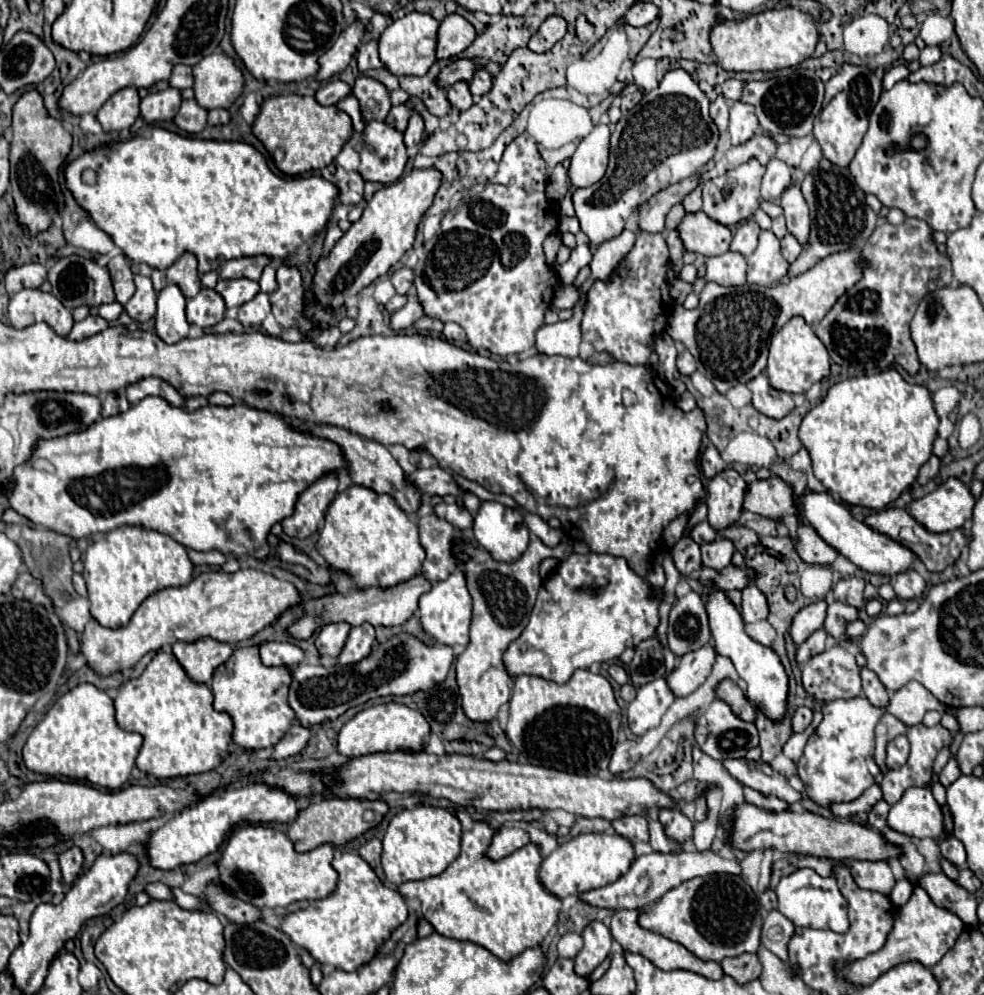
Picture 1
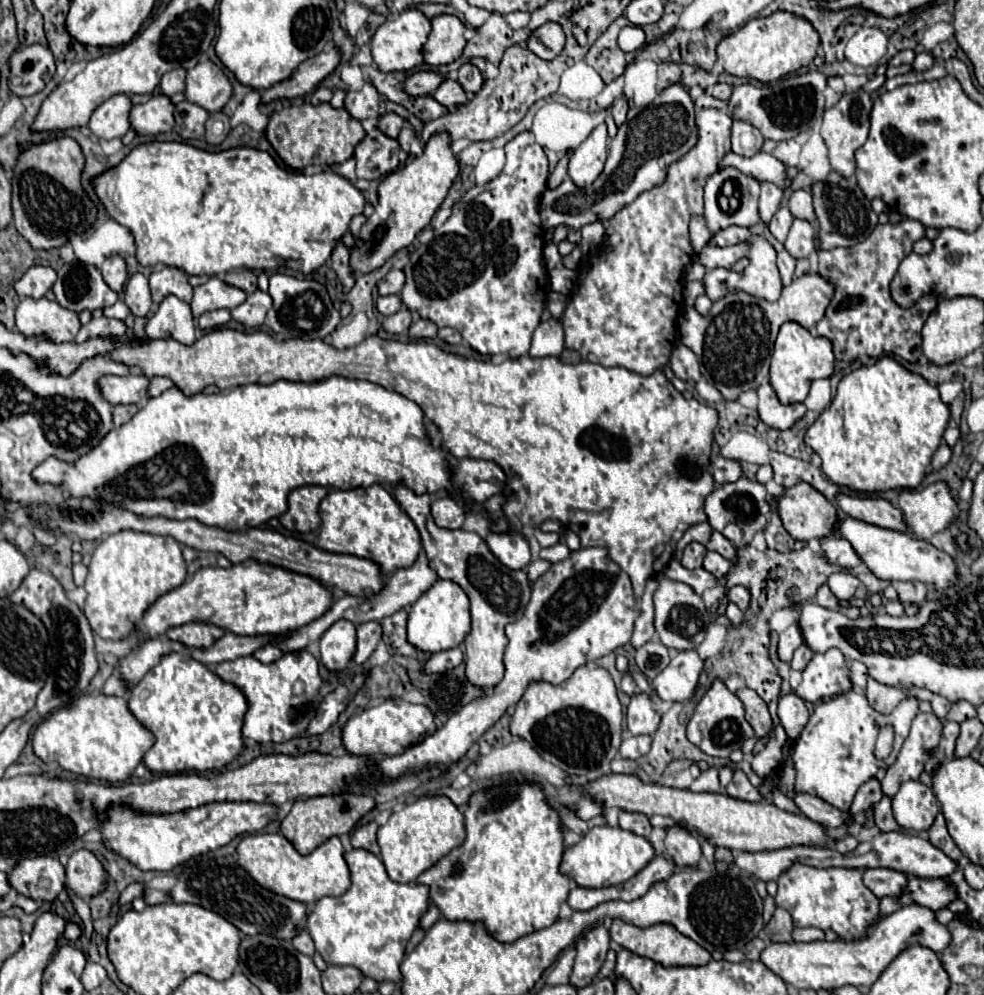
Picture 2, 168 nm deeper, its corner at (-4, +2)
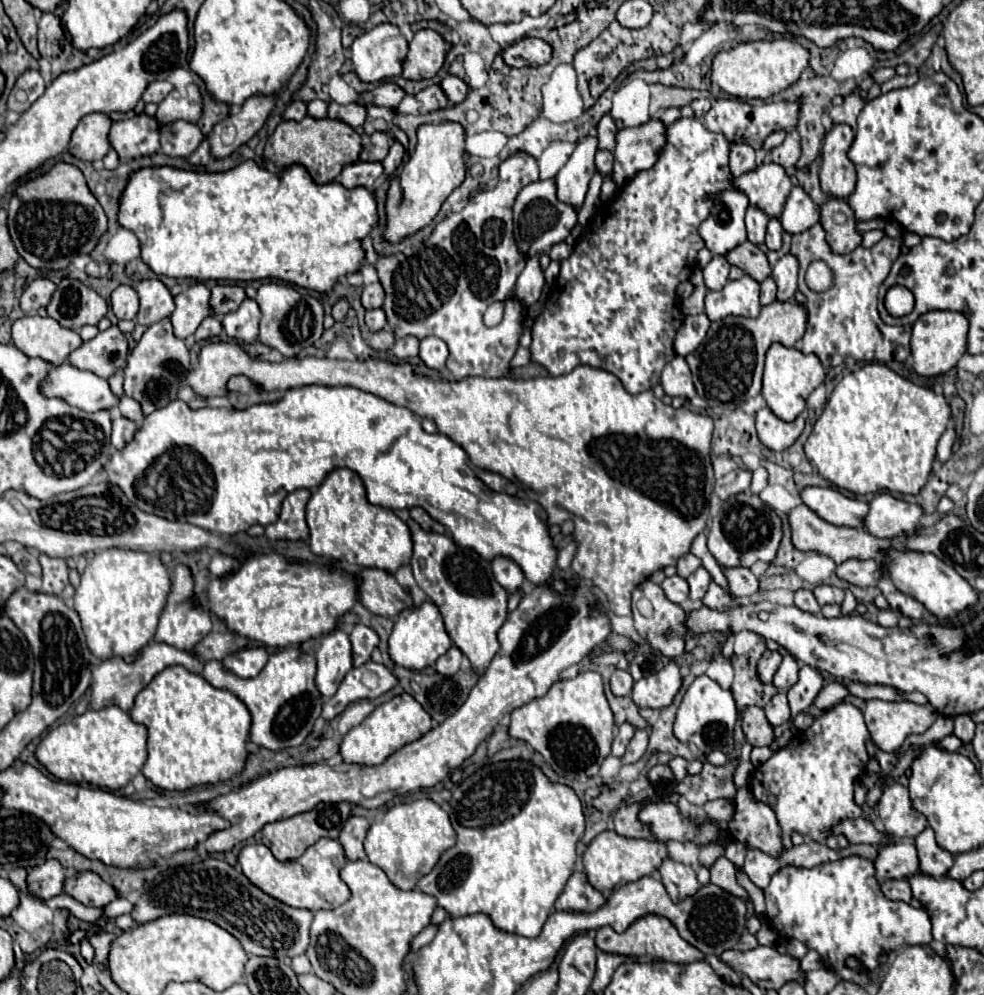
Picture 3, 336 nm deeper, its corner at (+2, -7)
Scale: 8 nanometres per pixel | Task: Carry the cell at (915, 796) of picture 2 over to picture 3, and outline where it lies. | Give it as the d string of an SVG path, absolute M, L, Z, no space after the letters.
M897 782L883 786L875 808L885 832L895 838L915 838L927 828L927 818L911 806L909 790Z

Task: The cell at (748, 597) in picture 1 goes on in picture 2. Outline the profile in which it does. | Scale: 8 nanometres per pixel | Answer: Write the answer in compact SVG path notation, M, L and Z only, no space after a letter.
M731 587L727 591L727 599L733 601L741 611L747 611L747 607L751 603L751 593L745 587Z

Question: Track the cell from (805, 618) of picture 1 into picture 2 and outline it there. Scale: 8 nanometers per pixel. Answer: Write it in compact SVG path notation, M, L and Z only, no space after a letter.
M793 623L789 629L785 629L781 635L779 635L779 659L781 661L791 661L793 657L793 651L803 643L803 635L799 635L799 623Z

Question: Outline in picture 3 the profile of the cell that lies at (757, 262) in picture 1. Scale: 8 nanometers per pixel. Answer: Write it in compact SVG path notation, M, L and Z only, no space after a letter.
M747 274L741 280L729 280L719 292L709 290L705 296L705 314L711 322L723 320L725 316L755 318L759 312L759 284Z

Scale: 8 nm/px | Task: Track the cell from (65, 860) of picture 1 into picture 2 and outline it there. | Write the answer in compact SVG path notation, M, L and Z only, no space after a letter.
M87 849L75 851L69 857L65 871L67 871L67 887L71 887L85 901L103 889L103 881L105 881L103 865Z

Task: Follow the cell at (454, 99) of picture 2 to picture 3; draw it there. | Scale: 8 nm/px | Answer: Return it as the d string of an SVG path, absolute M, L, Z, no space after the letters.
M427 86L423 88L419 94L415 94L417 102L419 102L419 112L425 114L425 112L433 112L433 110L439 110L439 108L445 108L447 106L447 98L441 90L441 86Z

